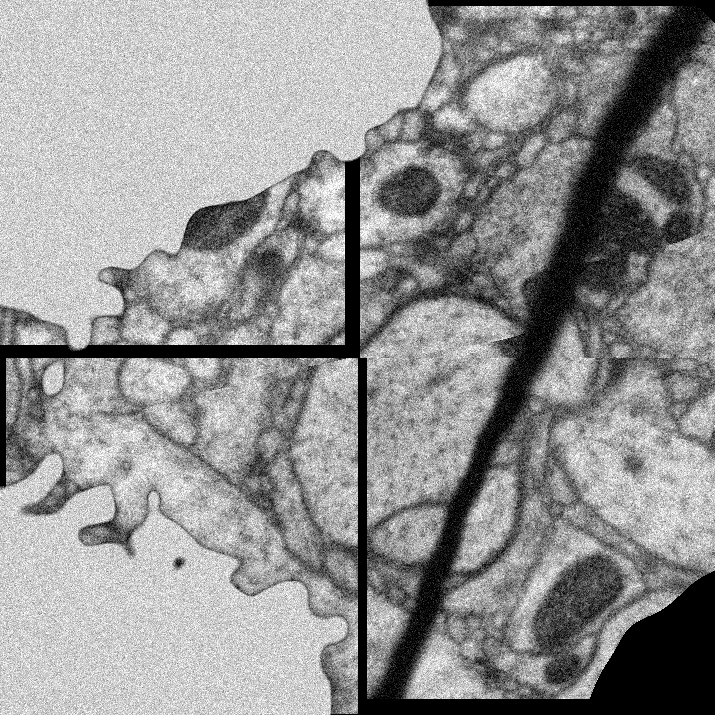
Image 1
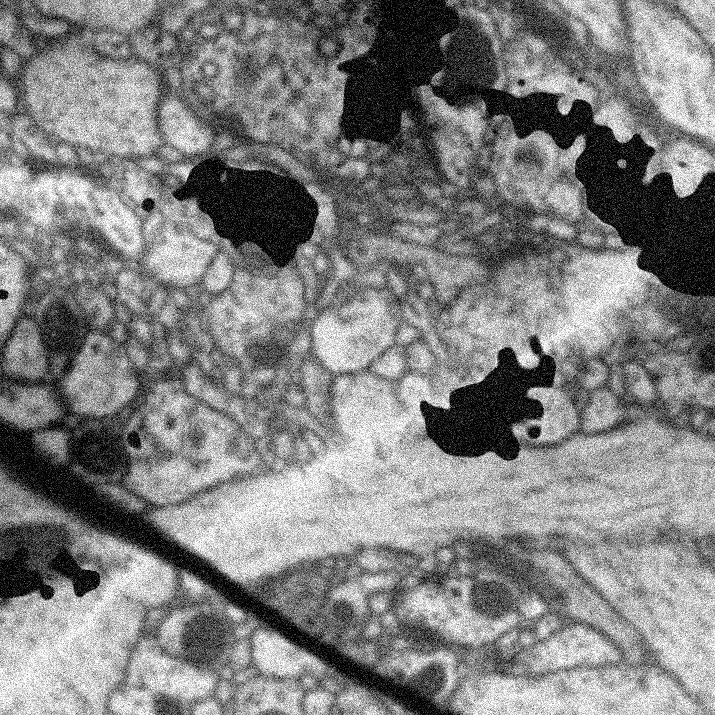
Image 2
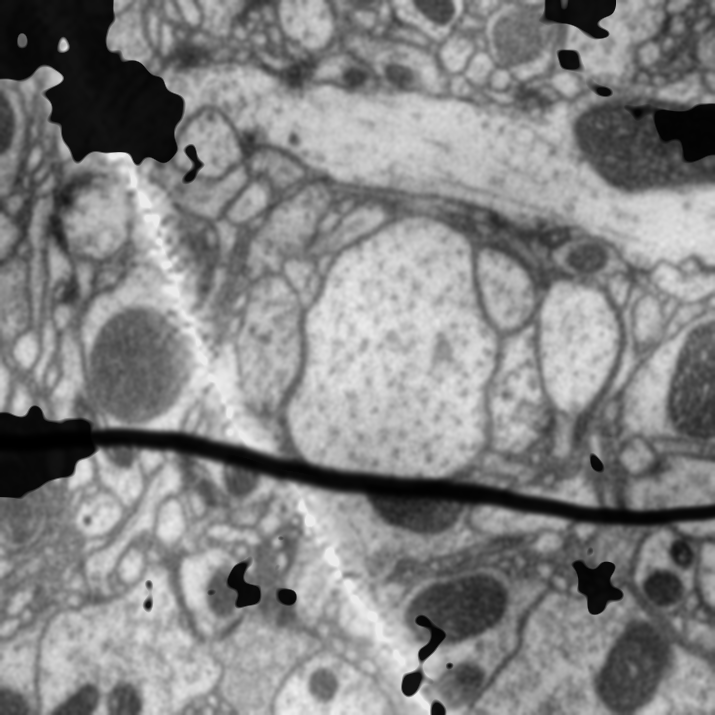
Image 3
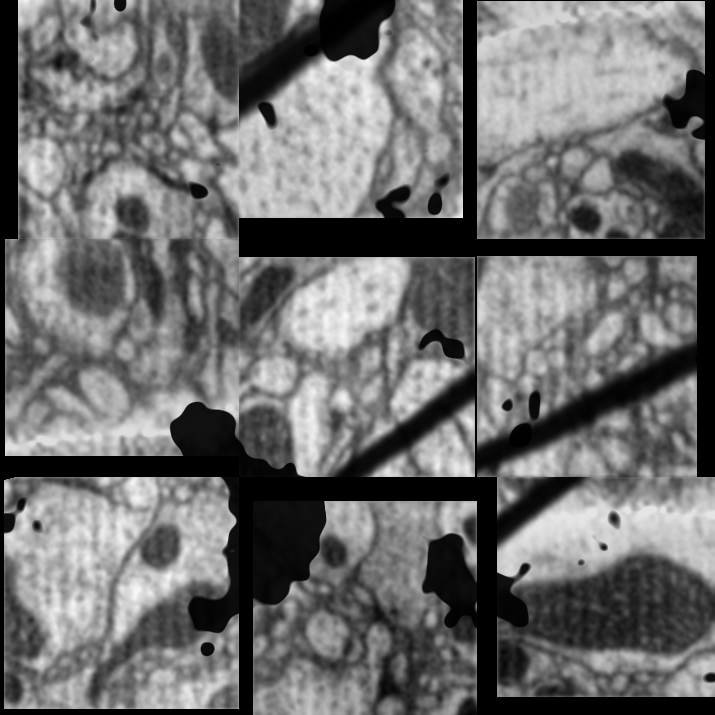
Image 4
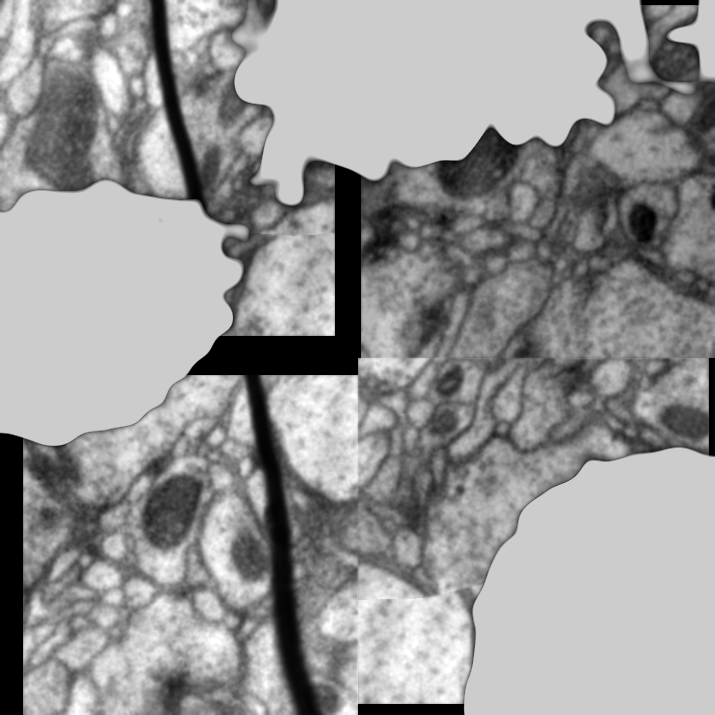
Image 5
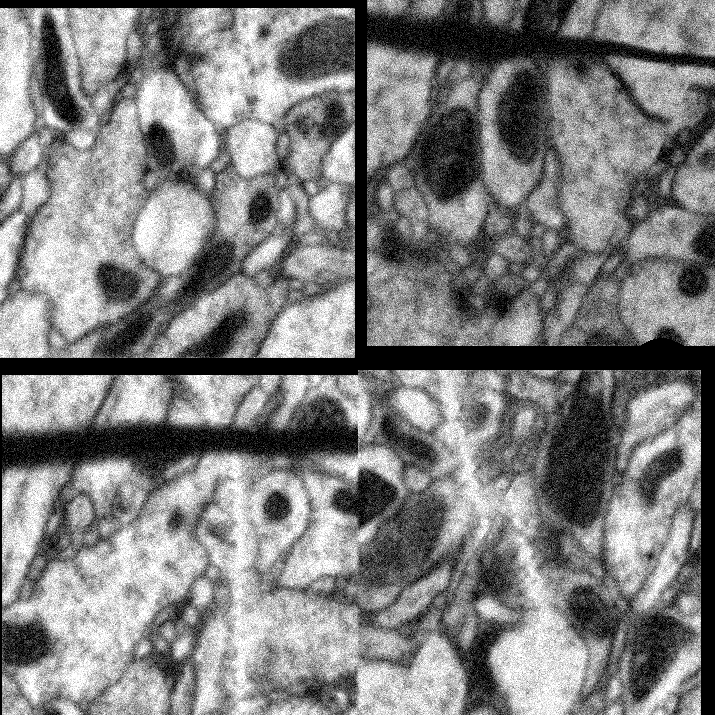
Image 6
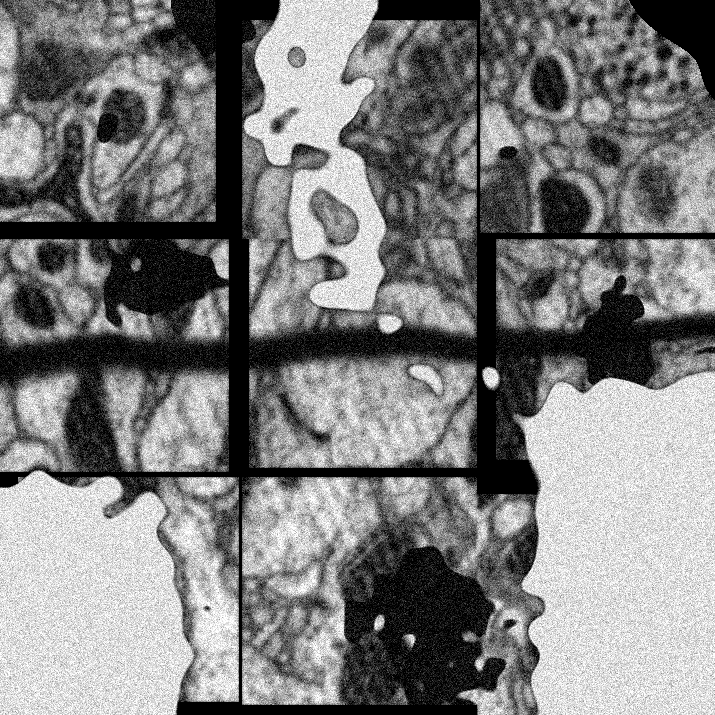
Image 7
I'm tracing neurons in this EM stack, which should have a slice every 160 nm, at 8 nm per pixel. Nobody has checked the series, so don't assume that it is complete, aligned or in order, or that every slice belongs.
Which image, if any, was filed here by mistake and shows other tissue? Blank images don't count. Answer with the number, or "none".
2

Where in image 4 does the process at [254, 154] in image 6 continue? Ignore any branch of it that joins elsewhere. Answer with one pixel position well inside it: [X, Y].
[40, 162]

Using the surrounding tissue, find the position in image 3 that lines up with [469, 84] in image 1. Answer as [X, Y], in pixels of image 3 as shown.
[192, 585]

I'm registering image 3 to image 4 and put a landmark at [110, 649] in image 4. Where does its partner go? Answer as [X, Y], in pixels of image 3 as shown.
[546, 589]

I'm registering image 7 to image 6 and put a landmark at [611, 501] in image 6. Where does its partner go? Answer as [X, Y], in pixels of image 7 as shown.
[380, 70]

